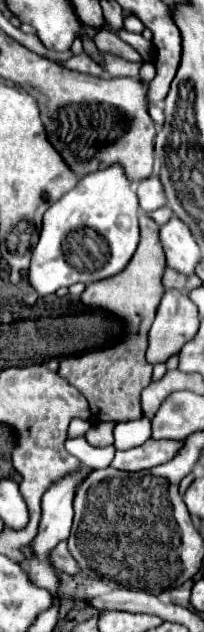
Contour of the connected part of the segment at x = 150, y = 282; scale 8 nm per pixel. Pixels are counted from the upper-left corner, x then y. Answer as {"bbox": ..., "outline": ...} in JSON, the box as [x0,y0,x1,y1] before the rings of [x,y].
{"bbox":[58,212,166,422],"outline":[[[142,212],[140,214],[140,246],[136,254],[132,256],[132,262],[128,262],[128,266],[120,274],[88,284],[80,296],[80,302],[84,302],[86,306],[108,310],[110,314],[120,316],[126,324],[126,336],[114,348],[96,350],[82,356],[70,356],[60,360],[58,374],[66,378],[74,388],[78,388],[88,398],[88,404],[94,412],[90,420],[94,422],[112,420],[110,416],[116,418],[112,422],[128,422],[126,418],[130,420],[142,418],[140,392],[152,382],[152,366],[148,366],[144,358],[148,348],[148,328],[164,296],[162,274],[166,268],[166,256],[164,256],[164,248],[162,248],[158,232],[160,232],[160,226],[148,214]]]}

